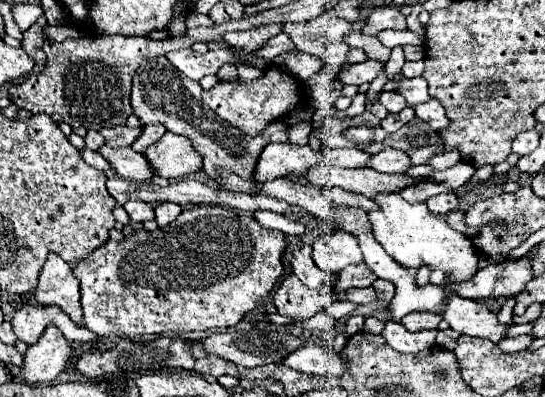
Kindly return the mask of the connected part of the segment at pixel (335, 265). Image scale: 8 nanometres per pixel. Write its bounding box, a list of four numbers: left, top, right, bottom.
[312,229,362,275]

